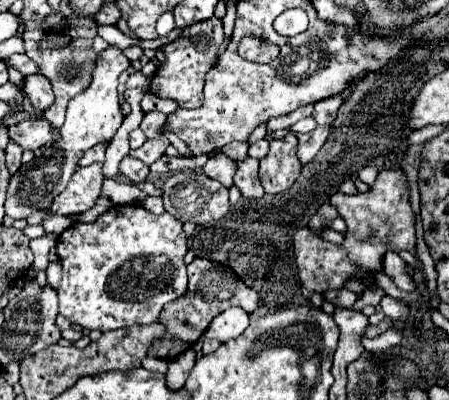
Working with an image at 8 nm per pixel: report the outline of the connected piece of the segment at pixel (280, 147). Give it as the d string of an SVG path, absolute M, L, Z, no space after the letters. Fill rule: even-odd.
M288 133L284 139L270 141L270 151L264 161L260 161L260 181L266 193L284 193L298 179L302 163L296 155L296 137Z

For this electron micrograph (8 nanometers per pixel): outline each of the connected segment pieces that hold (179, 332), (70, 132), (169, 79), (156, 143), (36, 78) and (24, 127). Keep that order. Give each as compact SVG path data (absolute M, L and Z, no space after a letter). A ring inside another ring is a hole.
M194 259L188 265L188 291L178 297L176 301L172 301L170 305L166 305L166 309L162 309L158 323L166 325L166 333L158 339L156 345L150 347L150 357L160 357L160 359L174 359L176 355L180 355L182 351L190 349L206 331L206 327L210 325L210 321L220 315L222 311L226 311L228 307L242 307L246 313L252 313L258 307L260 299L258 295L254 295L252 289L248 289L244 285L242 279L234 277L234 273L230 273L228 267L210 263L206 259Z
M108 47L102 51L102 57L98 57L96 67L92 71L92 83L82 93L78 93L74 99L70 99L70 103L68 103L66 123L60 127L60 141L42 149L42 153L38 157L34 157L32 163L22 165L20 171L12 175L10 187L8 187L8 197L6 197L6 215L8 217L26 219L32 211L48 209L50 203L54 201L54 197L66 189L82 155L98 143L112 141L112 137L116 135L118 127L124 121L120 105L118 105L118 93L116 93L118 77L128 67L130 67L130 59L124 57L122 49Z
M212 17L210 21L202 21L198 25L190 25L190 29L184 29L182 37L176 43L166 43L162 47L166 63L160 67L160 71L156 71L150 85L150 93L160 99L174 99L184 109L198 109L198 105L202 105L204 77L214 63L216 51L222 41L224 41L222 21L216 17Z
M162 135L158 139L148 139L144 145L136 150L130 150L129 155L137 158L150 166L164 155L170 145L168 138Z
M40 73L38 75L30 75L26 77L24 81L24 91L28 95L28 99L32 101L32 105L40 111L46 111L52 103L54 103L54 91L52 91L52 85L46 77L42 77Z
M22 119L18 125L8 127L8 137L10 141L18 143L24 151L36 151L44 147L46 143L52 143L52 133L50 133L50 123L46 119Z

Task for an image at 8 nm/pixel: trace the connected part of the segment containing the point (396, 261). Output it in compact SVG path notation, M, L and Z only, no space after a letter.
M386 253L384 271L400 289L404 289L404 291L414 291L416 289L416 285L412 281L412 275L408 273L406 263L398 253Z

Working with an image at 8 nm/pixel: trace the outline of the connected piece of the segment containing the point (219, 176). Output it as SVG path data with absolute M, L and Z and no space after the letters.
M222 152L218 153L216 157L208 159L208 163L204 165L204 173L206 173L210 179L219 181L227 189L233 185L233 175L235 171L236 163Z

